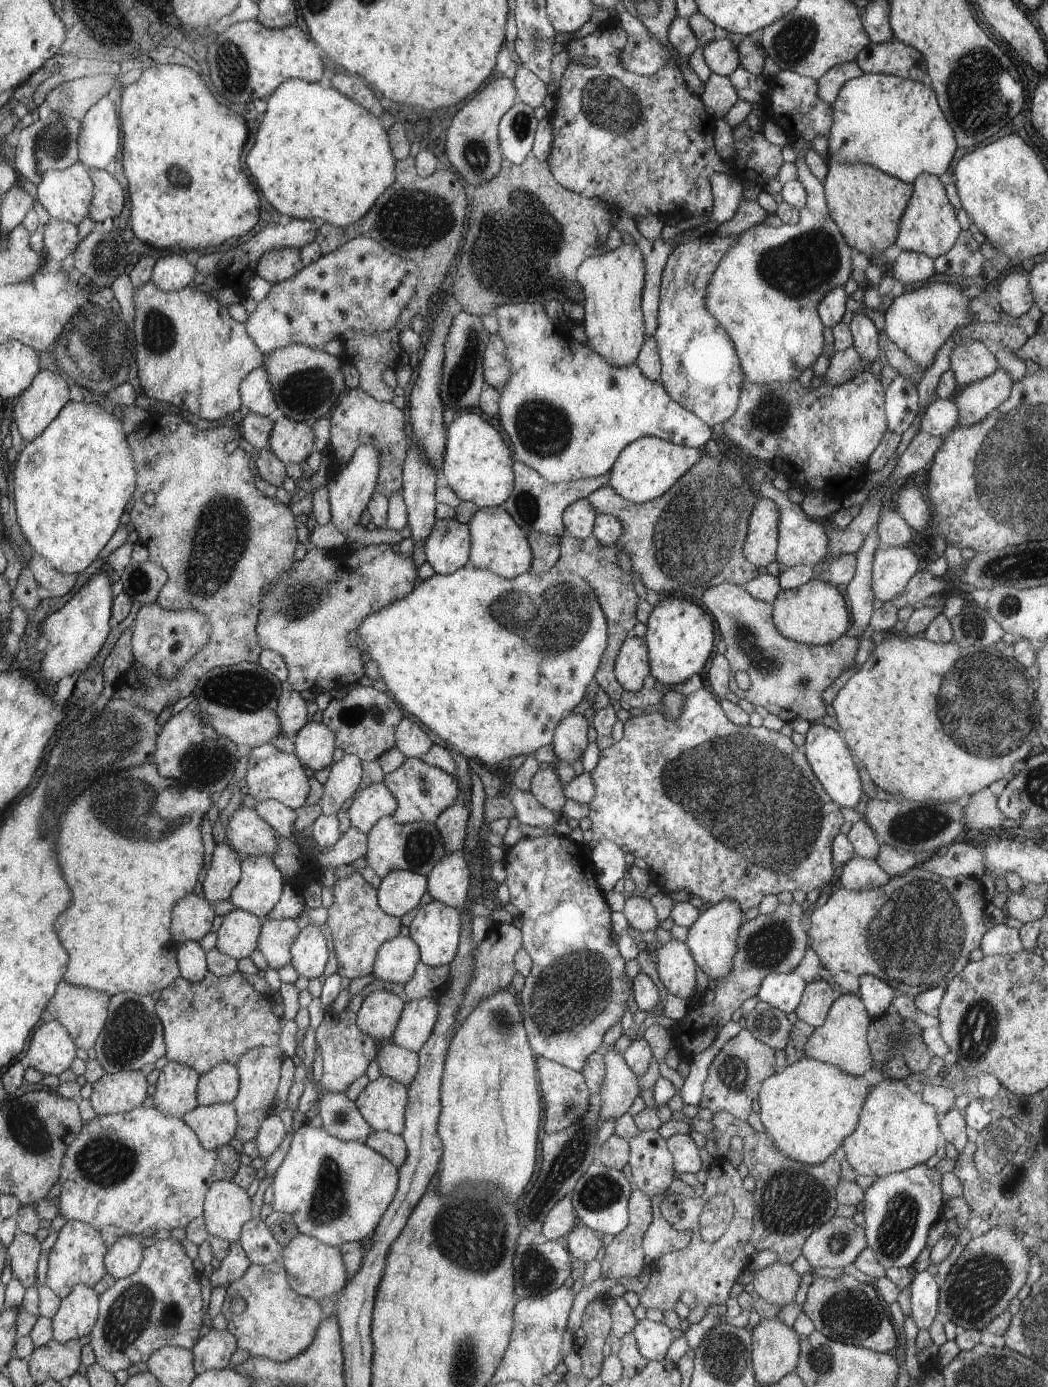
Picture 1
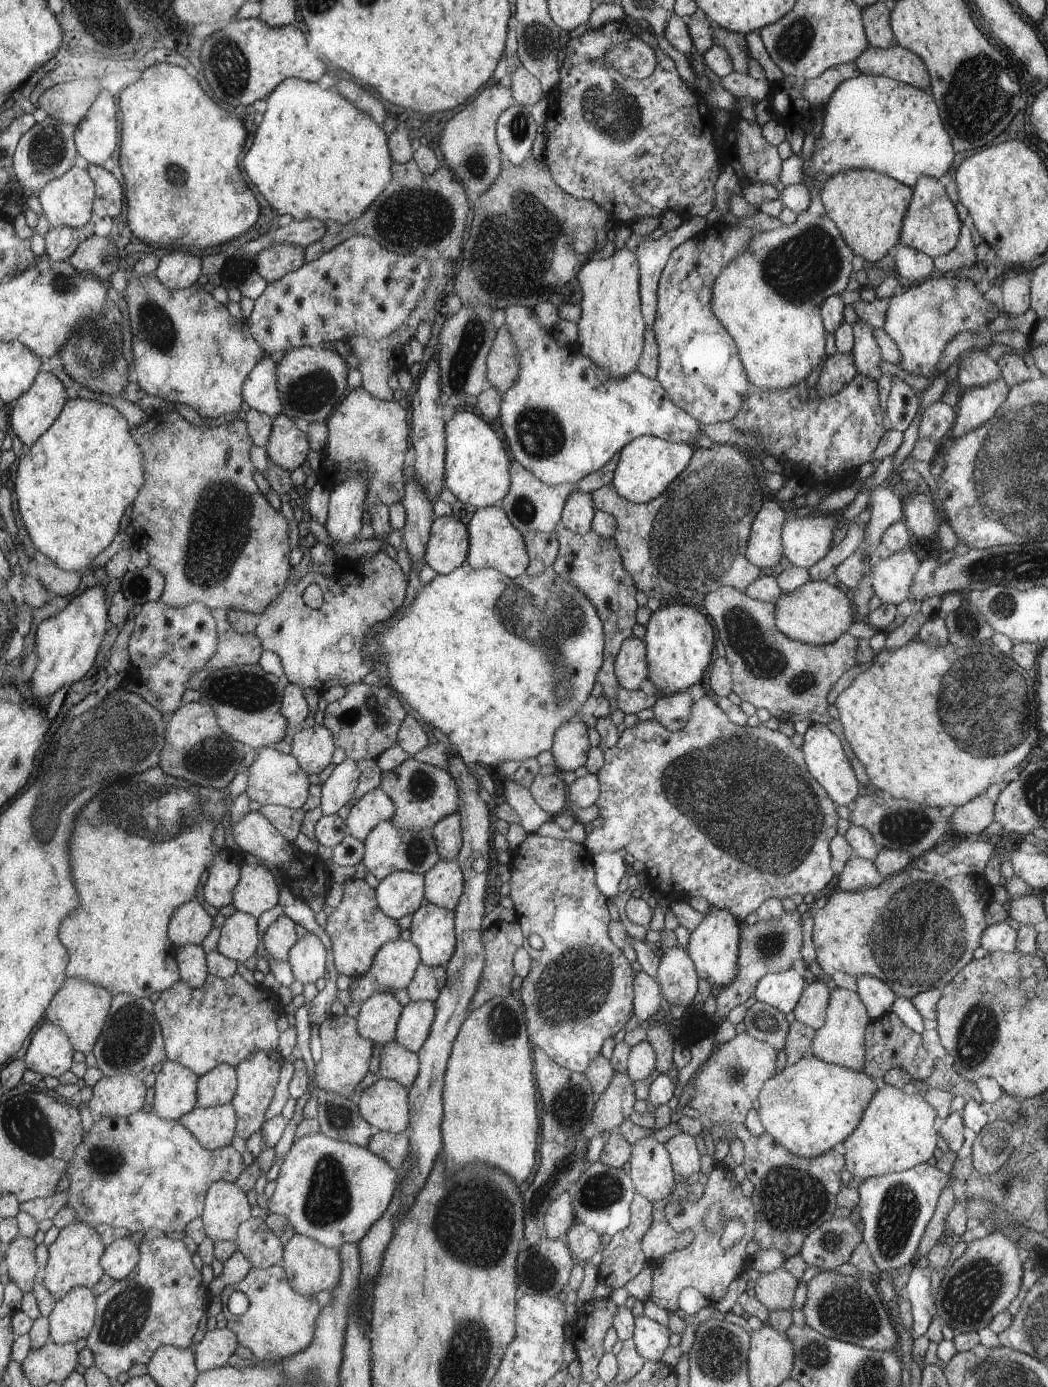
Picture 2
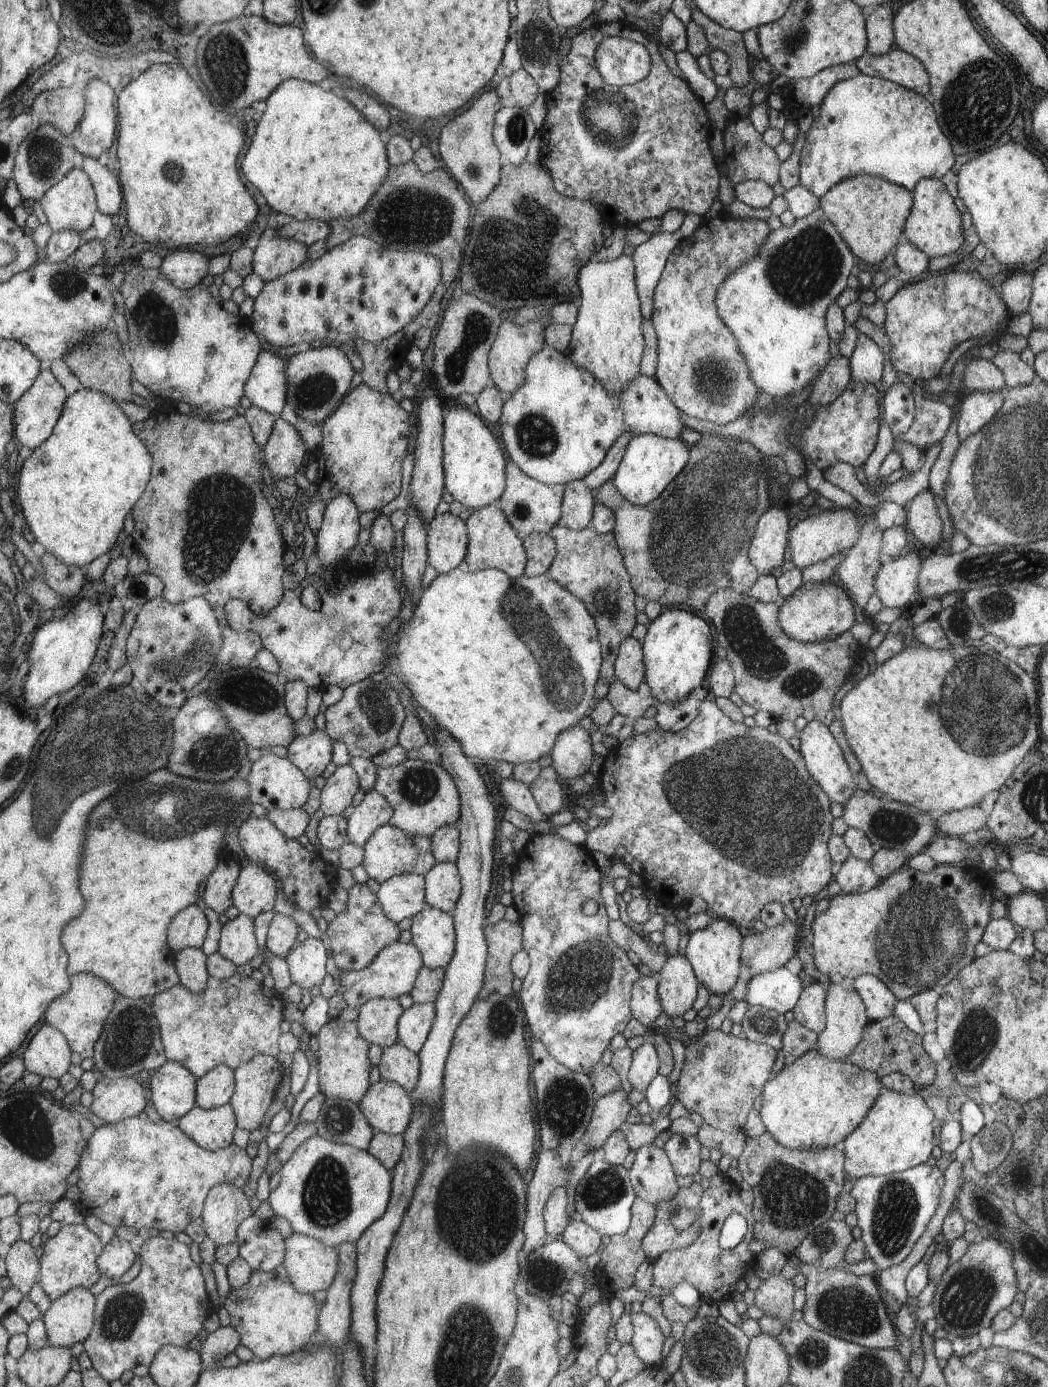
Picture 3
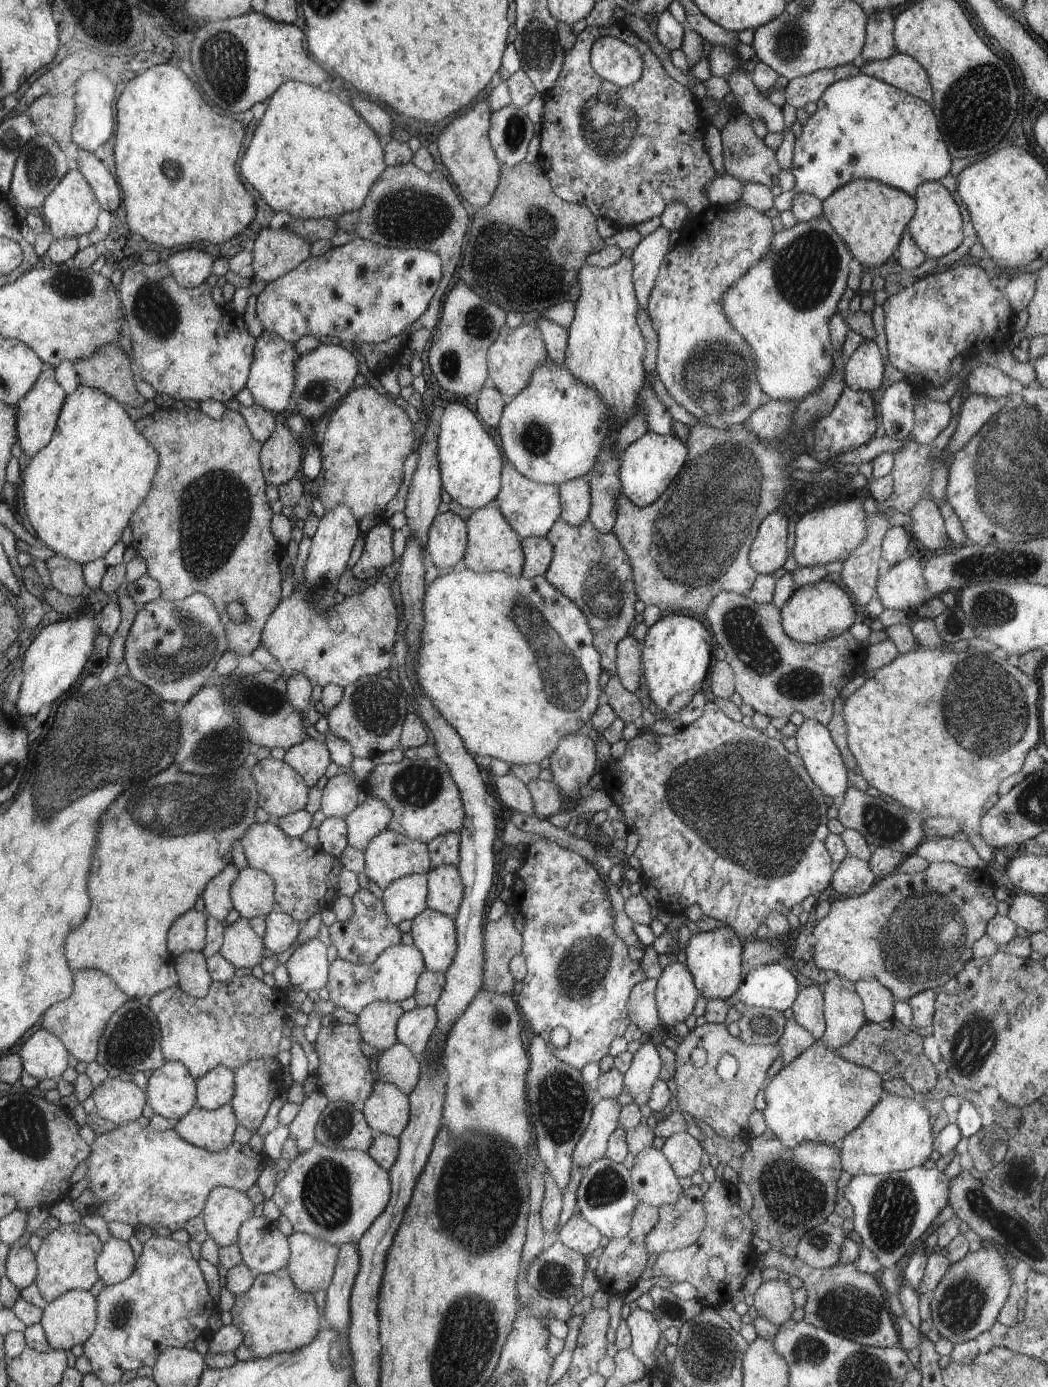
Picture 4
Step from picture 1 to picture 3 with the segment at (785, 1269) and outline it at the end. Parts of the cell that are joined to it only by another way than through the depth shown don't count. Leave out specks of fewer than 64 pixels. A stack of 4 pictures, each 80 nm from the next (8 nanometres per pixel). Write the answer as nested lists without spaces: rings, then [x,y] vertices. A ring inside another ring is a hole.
[[[779,1272],[770,1273],[770,1277],[762,1280],[755,1291],[755,1306],[762,1309],[764,1315],[776,1316],[788,1323],[795,1311],[795,1290],[792,1280],[784,1278]]]

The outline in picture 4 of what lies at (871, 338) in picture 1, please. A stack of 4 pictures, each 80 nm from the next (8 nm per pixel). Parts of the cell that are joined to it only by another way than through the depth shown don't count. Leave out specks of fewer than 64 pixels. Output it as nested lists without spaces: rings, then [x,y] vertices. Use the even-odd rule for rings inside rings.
[[[866,339],[852,356],[844,361],[845,386],[855,391],[872,393],[879,390],[884,380],[884,357],[875,341]]]

